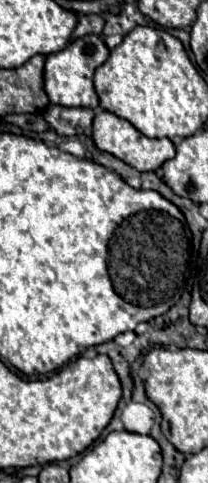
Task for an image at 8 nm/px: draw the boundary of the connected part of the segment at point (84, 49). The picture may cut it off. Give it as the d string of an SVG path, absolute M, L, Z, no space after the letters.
M85 35L69 43L63 51L47 55L45 71L43 71L43 89L53 105L61 107L87 107L95 109L99 99L93 89L93 73L99 65L103 65L109 57L109 49L99 35Z

